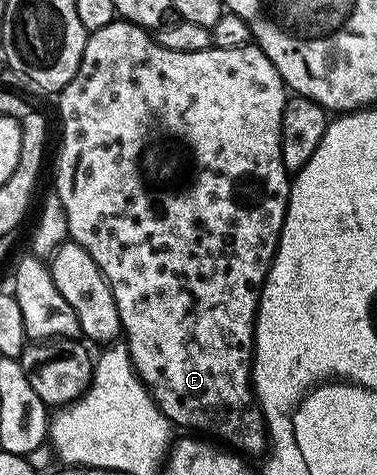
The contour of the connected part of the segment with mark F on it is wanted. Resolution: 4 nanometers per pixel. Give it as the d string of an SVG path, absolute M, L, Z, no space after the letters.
M118 19L86 36L79 71L75 71L71 83L67 83L61 90L59 100L61 154L57 157L55 196L63 203L69 237L79 243L79 247L83 247L91 259L95 259L99 271L103 271L115 295L123 344L129 351L138 379L147 386L159 411L174 426L182 425L185 428L182 430L196 431L201 435L214 433L218 442L228 443L242 454L264 454L270 440L265 416L253 395L253 324L257 322L261 288L265 285L265 276L269 273L273 256L277 254L289 202L291 177L281 158L281 116L287 100L285 80L271 59L267 59L267 55L255 43L234 49L210 47L190 53L171 51L159 44L150 30L140 29L129 21Z

